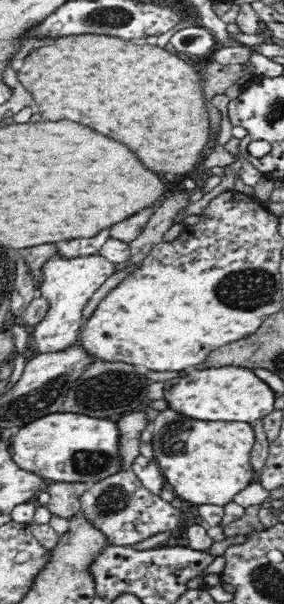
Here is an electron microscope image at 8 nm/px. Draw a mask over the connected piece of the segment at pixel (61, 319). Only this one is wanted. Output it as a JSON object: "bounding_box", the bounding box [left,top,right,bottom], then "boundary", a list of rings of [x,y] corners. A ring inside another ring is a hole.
{"bounding_box":[31,252,115,352],"boundary":[[[54,252],[42,266],[41,284],[38,286],[39,296],[49,305],[48,313],[36,324],[31,332],[31,346],[34,352],[56,352],[64,350],[79,341],[82,328],[82,312],[90,298],[96,294],[100,286],[115,274],[114,263],[100,254],[82,254],[68,258]]]}

